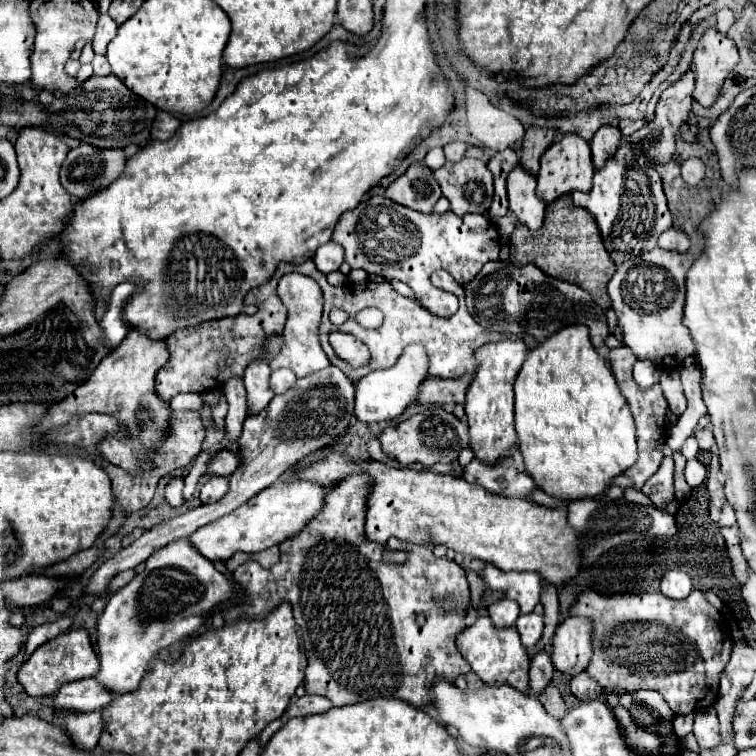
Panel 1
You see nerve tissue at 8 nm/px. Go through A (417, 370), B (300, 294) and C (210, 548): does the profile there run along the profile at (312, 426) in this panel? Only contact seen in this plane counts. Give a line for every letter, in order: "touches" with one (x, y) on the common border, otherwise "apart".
A: touches (354, 400)
B: touches (314, 371)
C: touches (235, 508)

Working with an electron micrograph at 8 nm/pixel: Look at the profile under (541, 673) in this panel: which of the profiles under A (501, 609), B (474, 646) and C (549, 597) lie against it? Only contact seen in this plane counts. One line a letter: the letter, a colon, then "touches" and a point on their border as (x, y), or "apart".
A: apart
B: touches (528, 674)
C: touches (540, 651)

